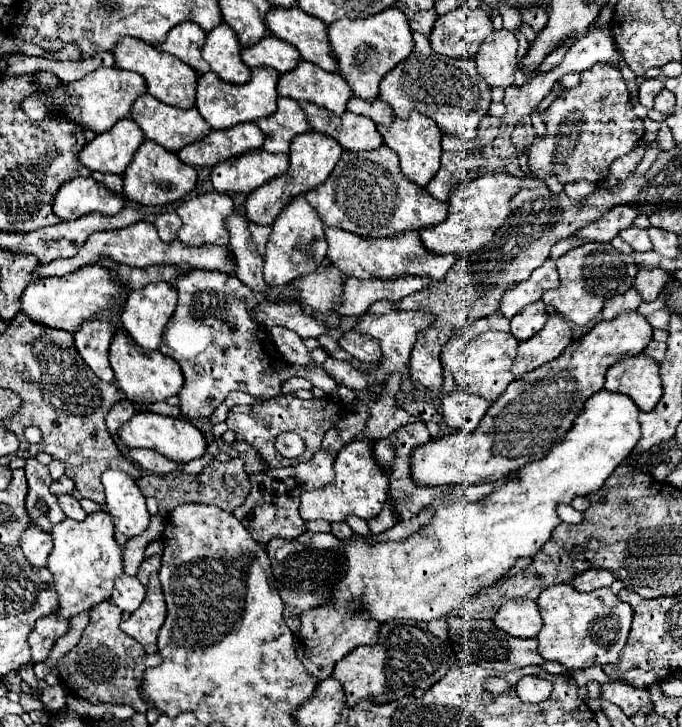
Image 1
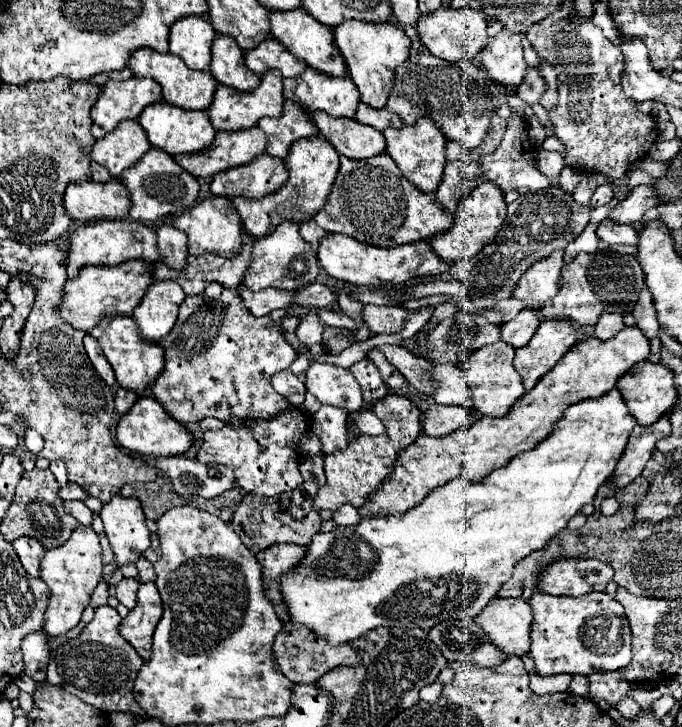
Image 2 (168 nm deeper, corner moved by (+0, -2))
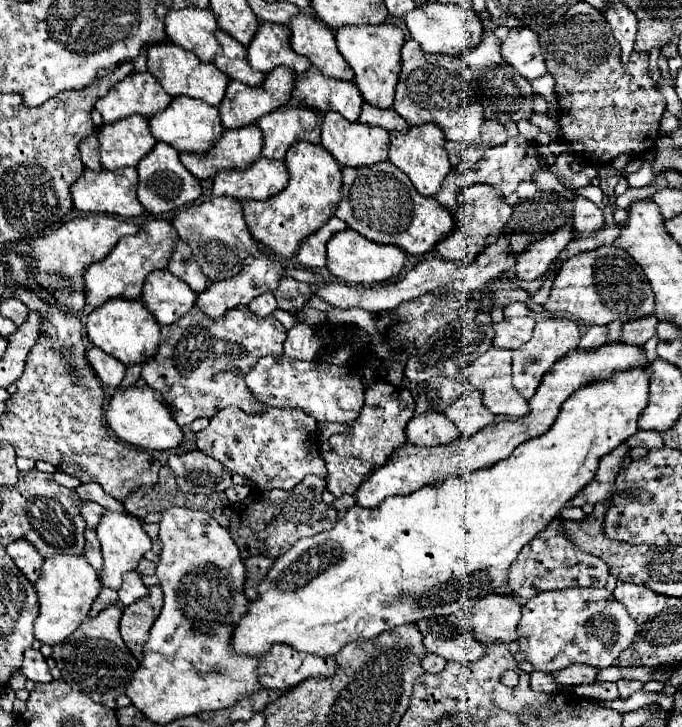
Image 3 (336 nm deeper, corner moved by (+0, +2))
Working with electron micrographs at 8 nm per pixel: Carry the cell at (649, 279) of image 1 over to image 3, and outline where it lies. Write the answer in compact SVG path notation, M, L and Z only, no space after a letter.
M652 314L652 316L644 316L640 320L632 320L632 322L626 322L624 328L622 328L622 342L626 344L636 344L636 346L642 346L646 344L648 338L652 338L656 334L656 324L658 324L658 318Z

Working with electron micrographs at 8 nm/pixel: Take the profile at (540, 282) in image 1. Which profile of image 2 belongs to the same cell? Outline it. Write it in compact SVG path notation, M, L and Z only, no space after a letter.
M554 250L548 258L538 260L522 274L522 280L514 288L514 298L518 300L538 300L546 302L558 292L558 276L564 266L562 262L564 250Z

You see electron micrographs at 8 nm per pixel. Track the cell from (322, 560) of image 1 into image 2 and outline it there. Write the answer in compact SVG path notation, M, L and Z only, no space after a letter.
M274 544L272 548L266 548L256 556L256 560L262 566L262 584L264 594L272 602L280 622L288 622L288 610L284 604L284 598L280 594L280 576L282 572L294 568L306 554L304 546L296 544Z

